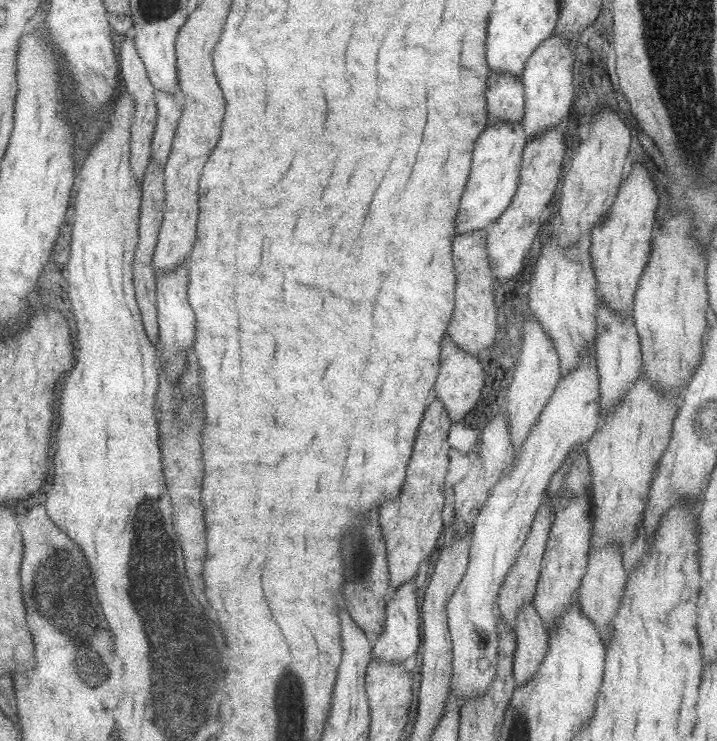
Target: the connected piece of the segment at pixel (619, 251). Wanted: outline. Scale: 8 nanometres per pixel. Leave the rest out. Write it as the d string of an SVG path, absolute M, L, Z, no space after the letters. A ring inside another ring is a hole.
M633 165L626 181L618 188L609 212L594 224L587 237L590 241L588 257L591 258L597 298L615 314L632 317L635 289L650 256L649 244L658 205L652 180L650 170L645 165Z

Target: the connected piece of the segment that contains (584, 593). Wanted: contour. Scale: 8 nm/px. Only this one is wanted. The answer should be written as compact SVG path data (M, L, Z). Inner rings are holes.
M600 546L588 553L586 571L575 592L581 613L602 632L613 621L626 587L626 572L621 566L621 546Z

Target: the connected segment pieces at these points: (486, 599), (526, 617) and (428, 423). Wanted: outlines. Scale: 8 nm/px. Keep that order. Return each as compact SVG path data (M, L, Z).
M586 352L580 356L580 362L575 370L565 376L560 376L557 386L553 389L549 400L545 403L541 414L524 440L524 445L520 452L517 452L518 460L515 460L512 469L504 472L475 517L468 566L458 590L448 604L449 623L454 643L452 691L458 692L461 703L466 700L474 700L476 696L487 691L492 685L493 678L496 677L495 664L498 661L499 650L497 649L497 632L495 632L495 626L497 626L495 600L500 586L509 569L515 564L537 509L544 502L544 488L551 475L564 461L573 445L584 445L586 441L590 440L600 426L600 419L596 357L594 352Z
M526 602L515 619L516 648L512 660L512 674L515 686L533 679L547 651L548 632L532 602Z
M431 399L419 429L419 439L414 446L412 461L408 466L408 477L399 498L389 499L381 506L380 521L388 541L388 561L392 574L393 590L417 576L421 564L437 548L437 540L443 532L443 508L446 480L450 471L450 430L453 422L444 402Z

